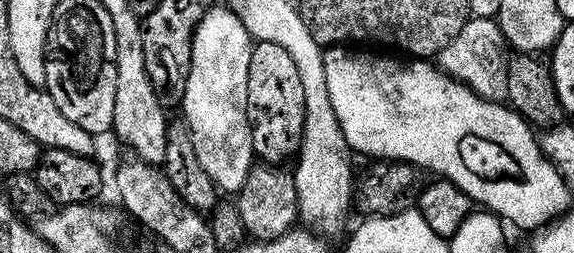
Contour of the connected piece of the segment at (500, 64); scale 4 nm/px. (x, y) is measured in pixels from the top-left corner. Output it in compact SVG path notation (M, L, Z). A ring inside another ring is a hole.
M471 17L460 29L460 33L452 39L452 43L448 43L436 59L443 72L455 80L469 85L479 97L488 98L490 101L499 101L505 98L508 46L495 18Z

